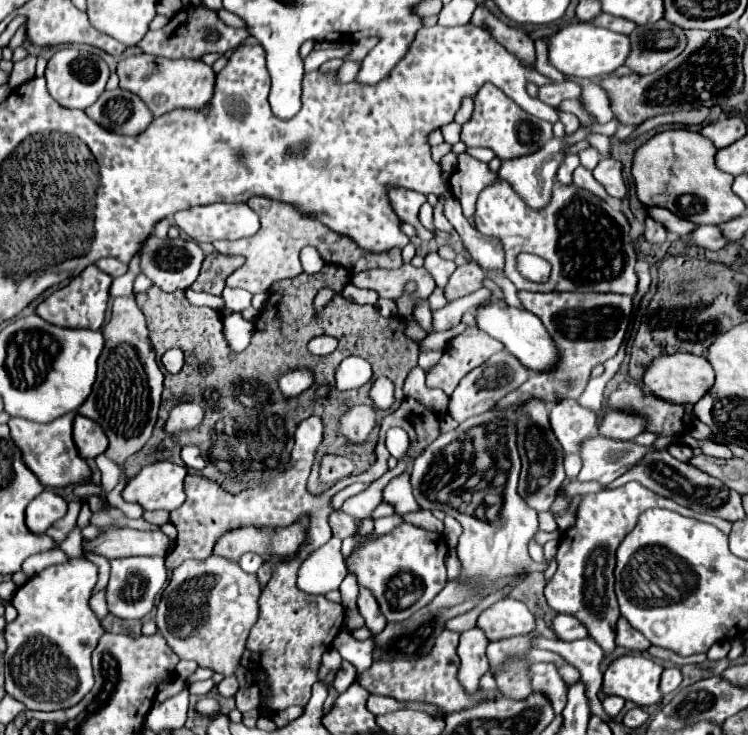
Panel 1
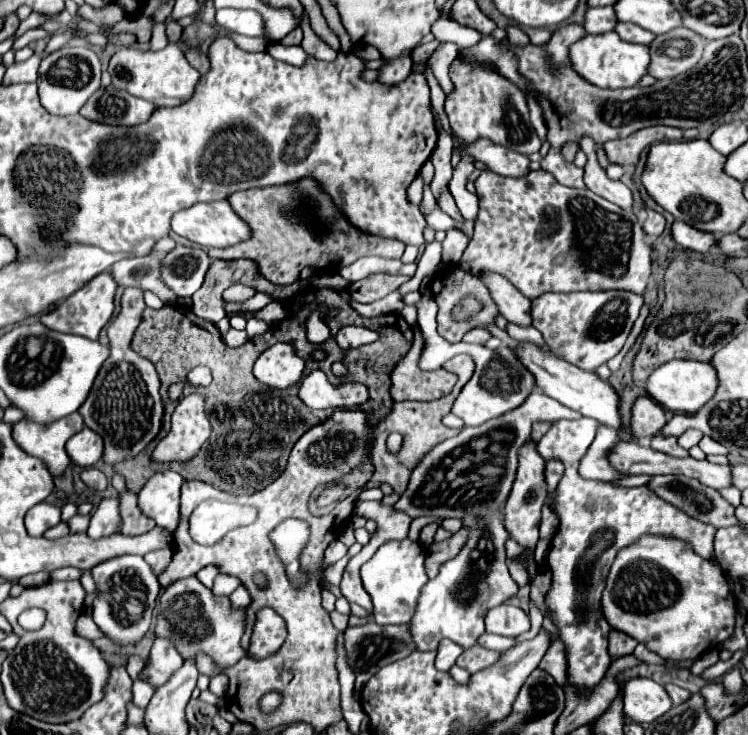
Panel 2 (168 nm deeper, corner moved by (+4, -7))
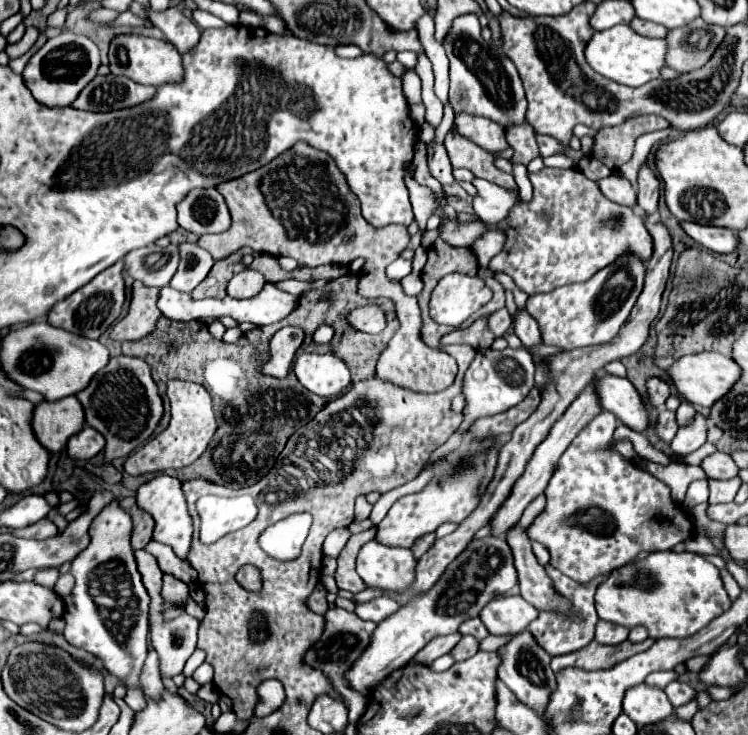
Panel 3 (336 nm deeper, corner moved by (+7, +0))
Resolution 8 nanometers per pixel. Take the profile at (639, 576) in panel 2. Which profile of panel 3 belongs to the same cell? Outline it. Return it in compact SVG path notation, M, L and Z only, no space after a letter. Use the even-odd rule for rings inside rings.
M653 551L645 559L629 561L623 567L613 569L605 581L597 587L595 609L603 621L623 625L627 629L645 627L651 639L687 639L707 627L715 617L731 607L727 591L723 587L719 569L697 553L675 553L675 551Z

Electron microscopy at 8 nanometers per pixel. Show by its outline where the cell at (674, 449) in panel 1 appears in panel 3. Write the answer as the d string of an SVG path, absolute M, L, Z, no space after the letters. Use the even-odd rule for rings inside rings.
M659 413L657 417L657 425L655 425L655 433L665 441L671 443L671 439L677 433L677 423L675 423L675 413Z

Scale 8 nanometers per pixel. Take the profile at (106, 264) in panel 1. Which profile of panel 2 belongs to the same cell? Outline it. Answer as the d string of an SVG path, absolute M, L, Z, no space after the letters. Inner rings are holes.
M154 256L128 258L112 266L112 276L120 286L134 286L154 292L162 302L176 304L176 294L160 280L160 260Z

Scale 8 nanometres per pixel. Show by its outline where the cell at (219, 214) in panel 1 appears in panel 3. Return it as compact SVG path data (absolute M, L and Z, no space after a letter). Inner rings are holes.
M193 189L177 205L177 221L197 235L223 233L231 227L229 209L217 189Z

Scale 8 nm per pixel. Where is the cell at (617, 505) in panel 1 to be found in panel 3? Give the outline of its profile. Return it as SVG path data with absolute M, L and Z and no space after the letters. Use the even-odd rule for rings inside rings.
M601 411L577 433L567 451L561 455L557 471L553 473L549 487L545 489L547 497L545 511L527 529L531 539L537 539L549 549L551 553L549 563L563 575L579 583L589 583L599 575L609 575L613 569L629 563L643 551L671 549L687 539L687 531L691 537L695 529L691 517L677 501L673 501L671 489L663 481L639 469L637 465L625 461L621 455L607 453L607 445L613 437L615 427L617 419L613 417L613 413Z

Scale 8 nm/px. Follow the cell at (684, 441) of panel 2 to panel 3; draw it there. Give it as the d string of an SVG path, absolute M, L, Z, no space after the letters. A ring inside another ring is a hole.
M681 401L679 409L677 409L677 425L679 425L679 427L689 425L689 423L695 419L695 415L697 415L697 411L693 409L693 405L689 405L689 403Z

